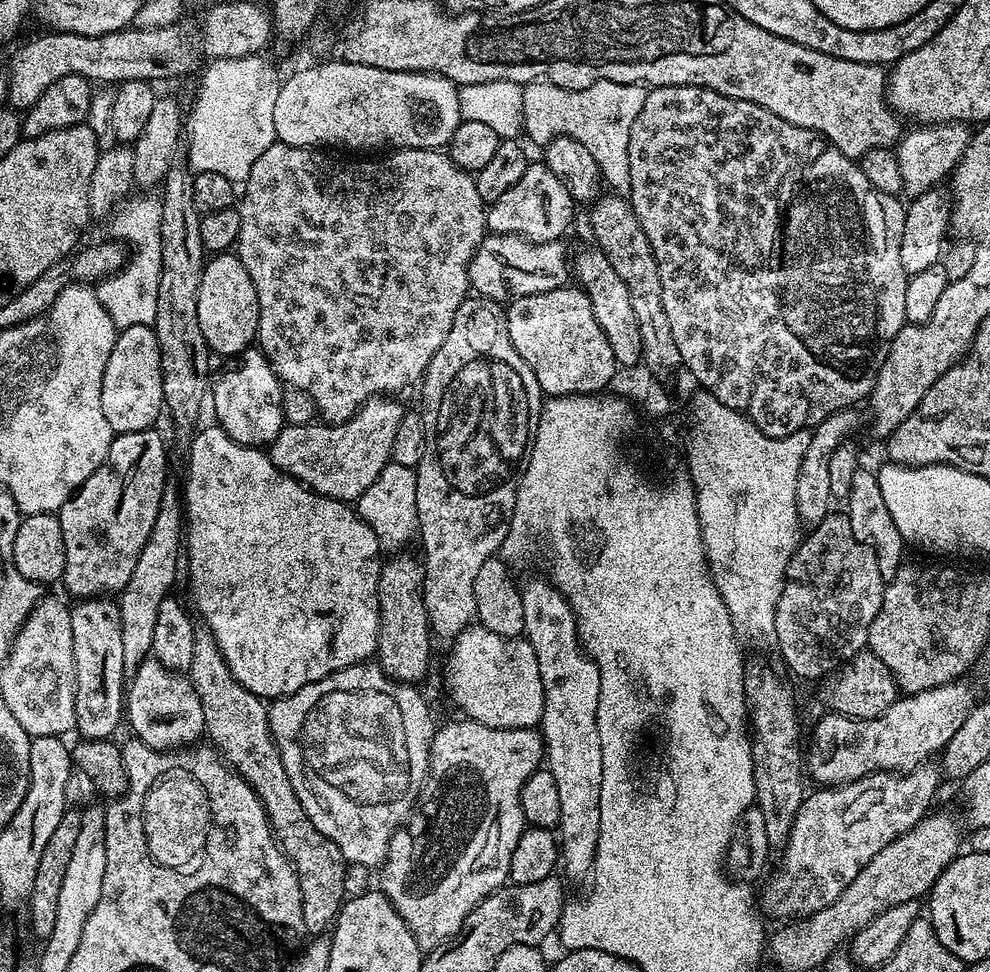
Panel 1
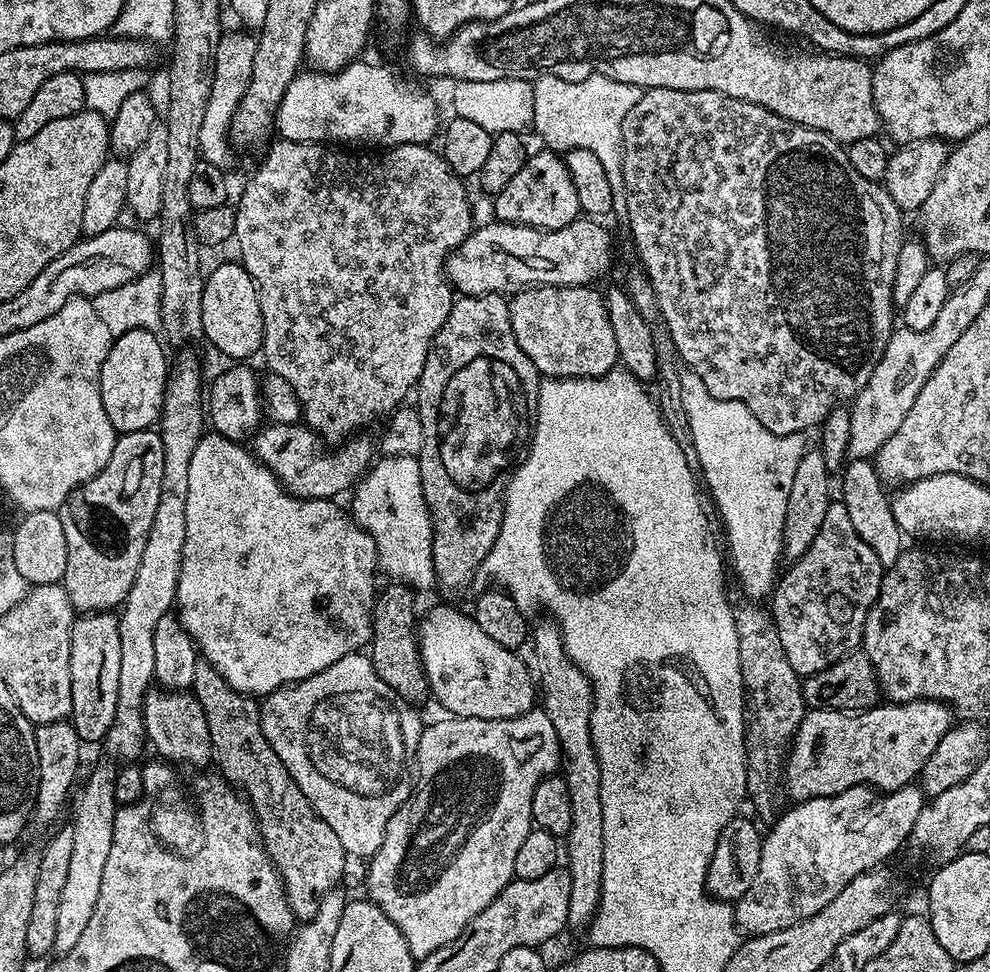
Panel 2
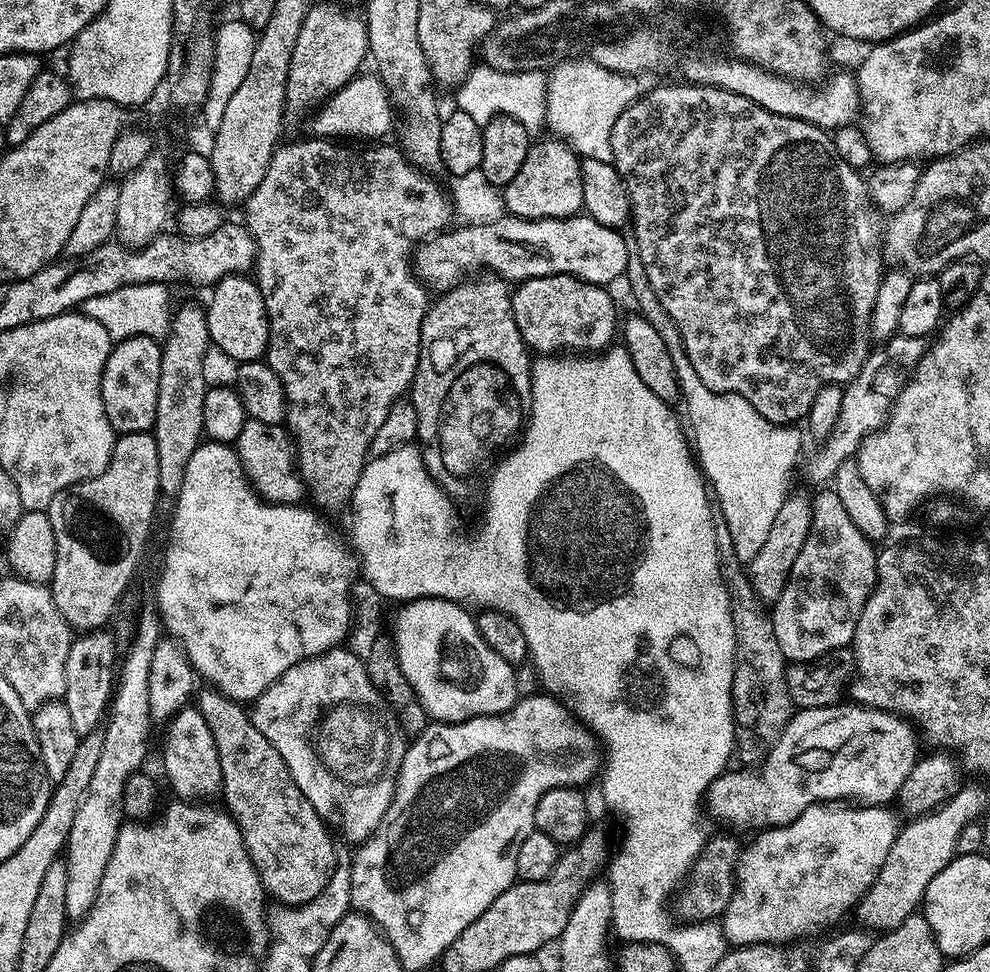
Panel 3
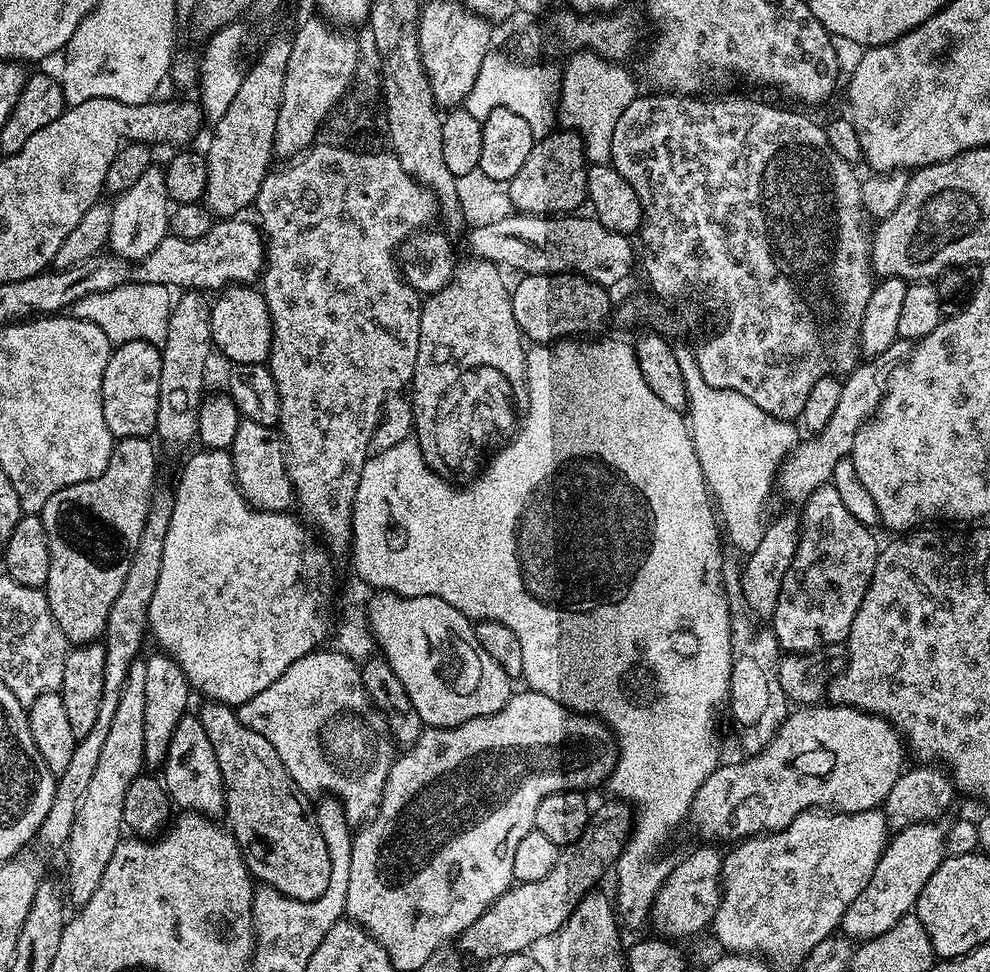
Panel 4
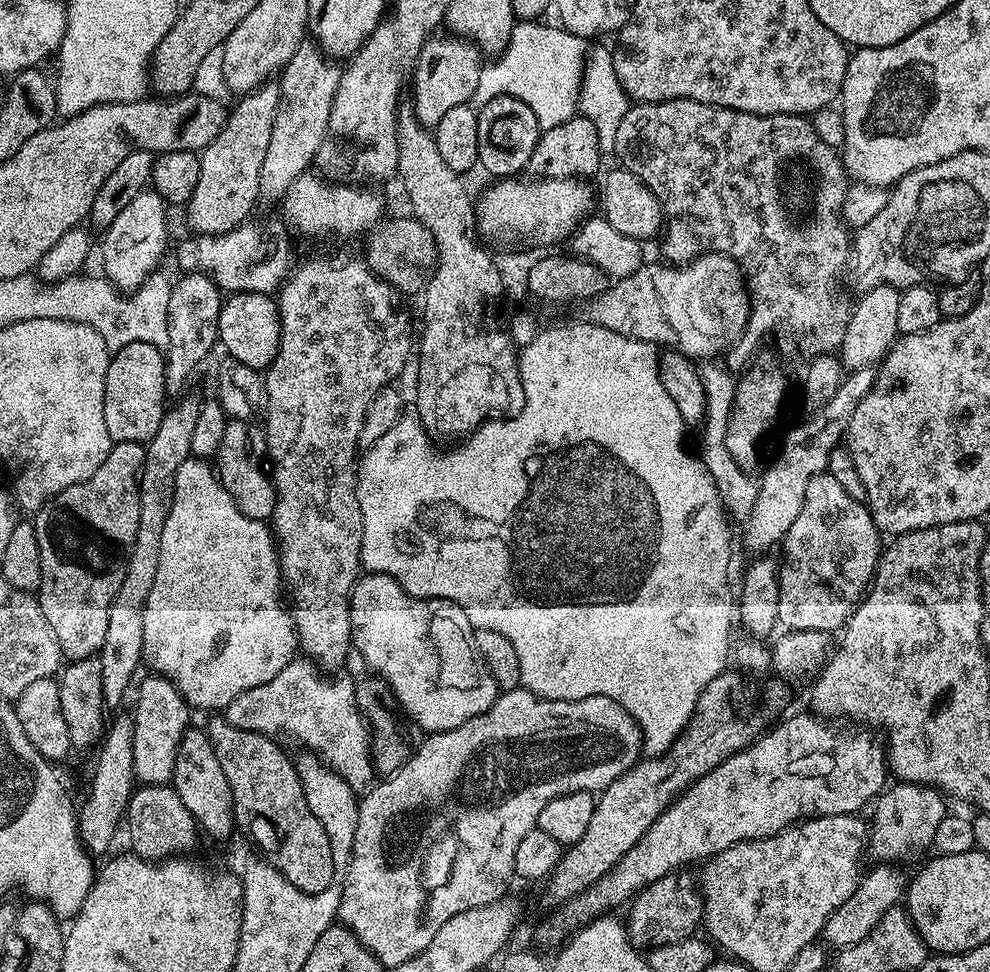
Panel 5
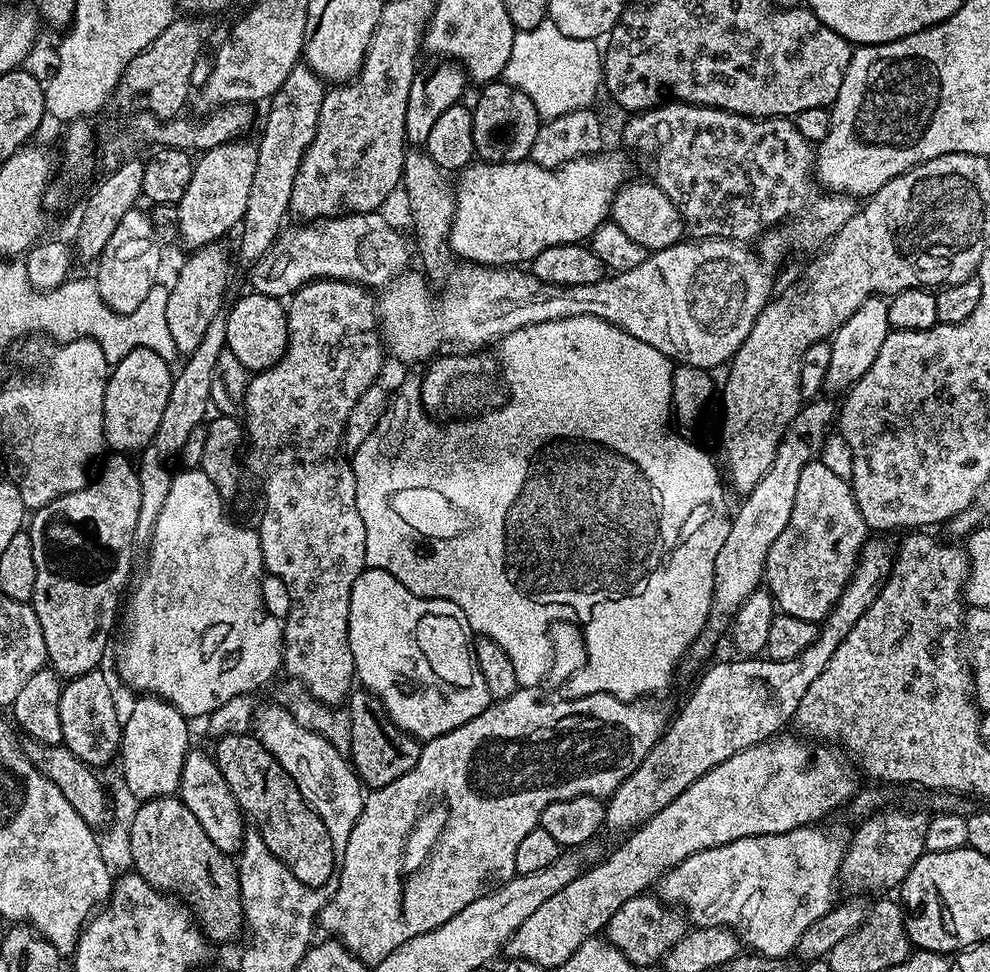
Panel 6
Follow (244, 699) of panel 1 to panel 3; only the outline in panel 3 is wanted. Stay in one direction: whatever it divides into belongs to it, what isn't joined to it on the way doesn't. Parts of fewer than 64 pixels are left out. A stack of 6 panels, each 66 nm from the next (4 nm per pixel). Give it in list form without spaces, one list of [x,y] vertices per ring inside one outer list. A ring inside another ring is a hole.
[[[215,690],[201,691],[198,707],[202,718],[206,718],[206,726],[210,726],[210,734],[214,734],[214,746],[218,750],[218,762],[222,766],[223,807],[236,820],[244,839],[246,850],[258,870],[260,880],[264,884],[267,895],[272,896],[284,906],[309,904],[330,882],[334,870],[338,867],[336,848],[332,845],[333,833],[329,825],[314,810],[314,806],[298,790],[286,762],[282,762],[282,754],[262,738],[258,726],[254,726],[249,709],[241,701],[232,700]]]

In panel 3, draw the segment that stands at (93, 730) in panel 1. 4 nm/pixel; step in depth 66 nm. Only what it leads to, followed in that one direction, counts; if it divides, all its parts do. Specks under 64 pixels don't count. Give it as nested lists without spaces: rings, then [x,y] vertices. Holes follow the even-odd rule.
[[[88,630],[83,634],[77,635],[73,639],[72,645],[70,646],[70,654],[66,654],[66,690],[64,691],[62,697],[62,703],[66,706],[66,710],[70,710],[70,722],[74,722],[74,730],[79,736],[85,736],[91,732],[97,731],[101,727],[102,721],[105,719],[108,705],[112,699],[112,694],[114,691],[114,685],[118,675],[118,652],[116,656],[116,640],[114,637],[108,633],[108,630]]]

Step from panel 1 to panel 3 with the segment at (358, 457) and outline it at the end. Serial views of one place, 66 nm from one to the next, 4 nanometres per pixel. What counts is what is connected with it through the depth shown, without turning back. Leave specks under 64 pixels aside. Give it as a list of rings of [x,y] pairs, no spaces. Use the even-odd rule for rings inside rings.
[[[245,419],[242,434],[234,442],[238,458],[253,487],[272,504],[300,504],[306,496],[306,483],[298,467],[297,447],[284,424],[267,424]]]

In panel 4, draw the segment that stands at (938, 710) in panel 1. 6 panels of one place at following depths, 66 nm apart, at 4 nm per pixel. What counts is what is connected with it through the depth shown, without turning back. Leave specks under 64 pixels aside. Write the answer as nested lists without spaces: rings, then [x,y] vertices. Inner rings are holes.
[[[821,702],[815,706],[800,706],[795,710],[789,711],[788,717],[782,722],[782,726],[774,734],[774,738],[756,756],[740,758],[737,764],[721,763],[720,767],[712,771],[698,786],[698,794],[694,794],[694,802],[690,813],[690,820],[696,823],[696,832],[700,836],[705,836],[705,841],[720,842],[716,840],[732,840],[739,842],[745,838],[767,834],[769,832],[781,832],[783,828],[788,828],[794,818],[798,818],[802,813],[812,809],[820,810],[839,810],[841,812],[871,812],[879,809],[884,803],[886,794],[898,782],[900,773],[905,771],[904,756],[906,757],[906,745],[897,732],[896,727],[889,720],[884,720],[880,716],[875,716],[873,712],[863,712],[857,708],[850,708],[843,704],[833,704],[831,702]]]

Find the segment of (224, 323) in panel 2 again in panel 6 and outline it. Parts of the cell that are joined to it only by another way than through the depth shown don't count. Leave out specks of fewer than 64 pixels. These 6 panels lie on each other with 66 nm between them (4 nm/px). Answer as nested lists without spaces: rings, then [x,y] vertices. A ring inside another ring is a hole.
[[[255,290],[249,292],[249,296],[242,297],[233,308],[227,309],[225,342],[234,358],[238,358],[238,362],[242,362],[242,366],[249,373],[255,374],[274,367],[288,349],[288,312],[280,305],[283,303],[277,297],[267,296]]]

